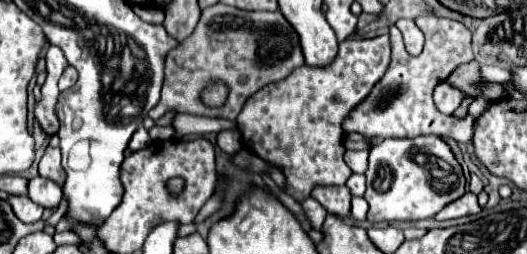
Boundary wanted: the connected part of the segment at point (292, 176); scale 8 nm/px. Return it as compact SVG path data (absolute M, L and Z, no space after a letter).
M389 36L371 40L347 38L339 44L337 58L327 66L301 66L287 78L263 86L255 92L247 106L237 116L239 132L245 146L257 156L275 164L287 178L287 192L301 202L315 184L339 186L353 174L345 164L345 130L341 128L345 116L381 80L389 68L391 46Z

